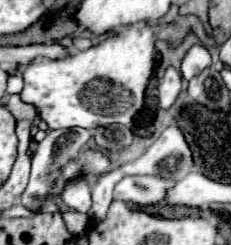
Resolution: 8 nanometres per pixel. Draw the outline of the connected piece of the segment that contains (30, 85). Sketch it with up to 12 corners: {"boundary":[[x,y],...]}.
{"boundary":[[154,29],[38,59],[24,103],[50,129],[132,125]]}

